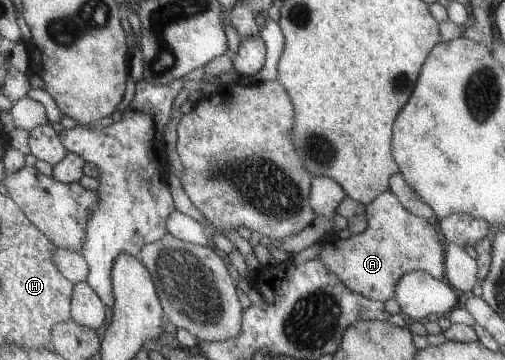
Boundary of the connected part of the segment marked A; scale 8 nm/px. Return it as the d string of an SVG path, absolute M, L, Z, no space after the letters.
M386 190L376 201L367 205L366 215L368 228L362 234L353 234L344 240L333 230L317 241L320 244L317 258L320 258L350 290L385 303L396 296L398 281L406 273L422 271L433 275L434 278L444 279L444 252L440 234L434 226L430 226L429 220L410 214L391 190Z

